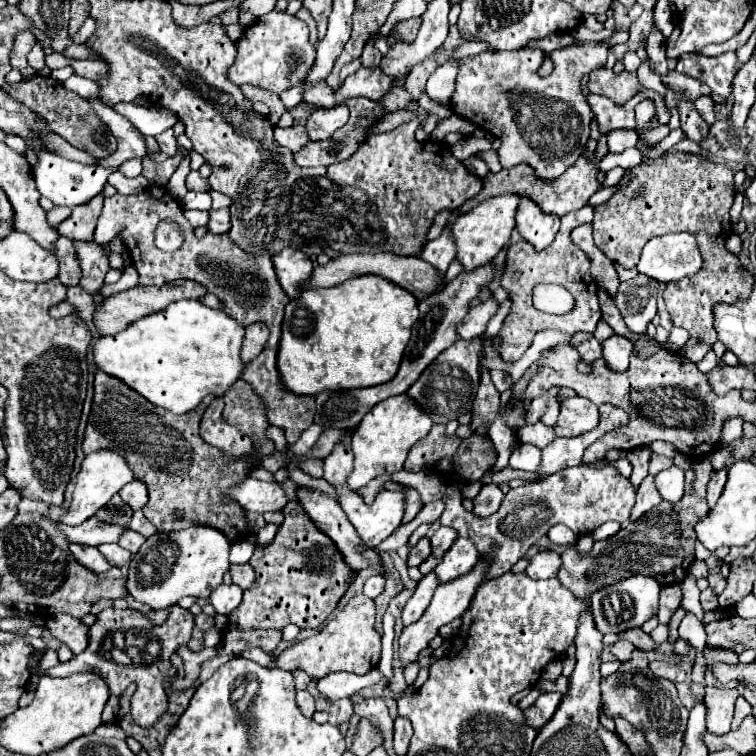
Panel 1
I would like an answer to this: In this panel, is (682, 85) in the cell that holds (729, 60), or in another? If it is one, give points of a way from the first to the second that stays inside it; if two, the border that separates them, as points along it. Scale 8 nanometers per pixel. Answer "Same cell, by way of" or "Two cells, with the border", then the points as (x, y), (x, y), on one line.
Two cells, with the border (676, 70), (690, 78), (704, 82), (704, 84), (710, 86), (712, 92)

